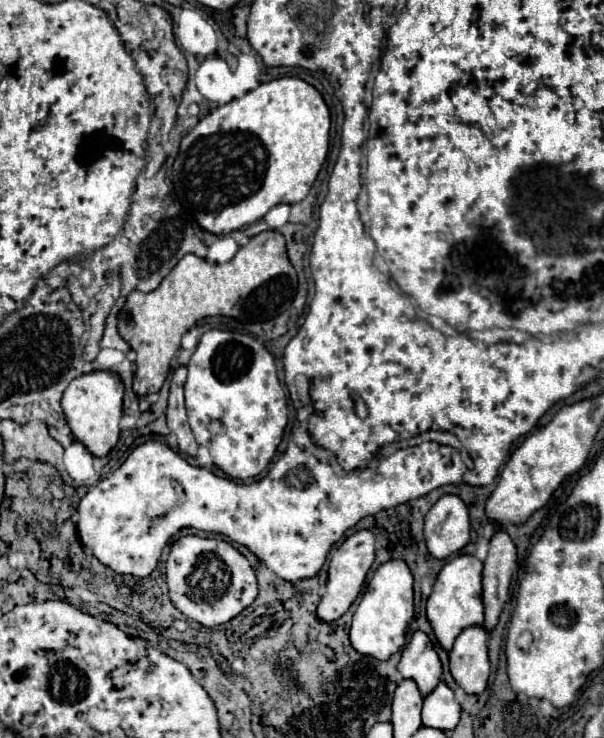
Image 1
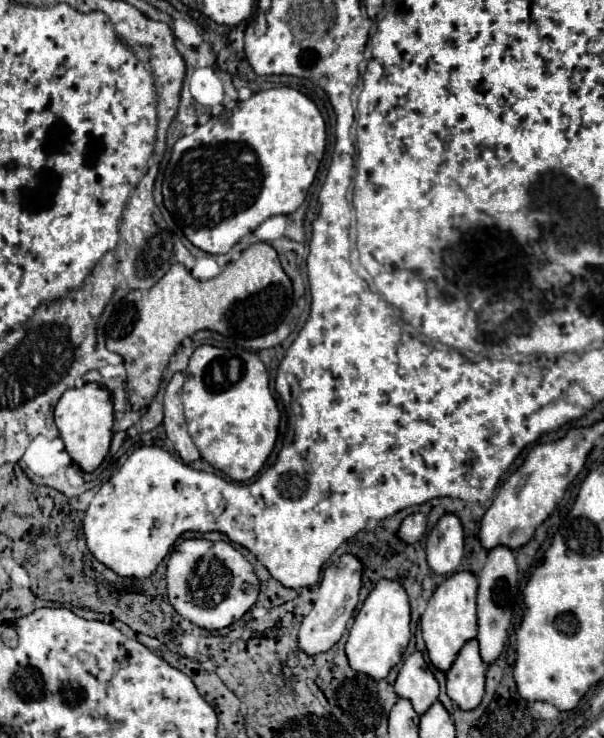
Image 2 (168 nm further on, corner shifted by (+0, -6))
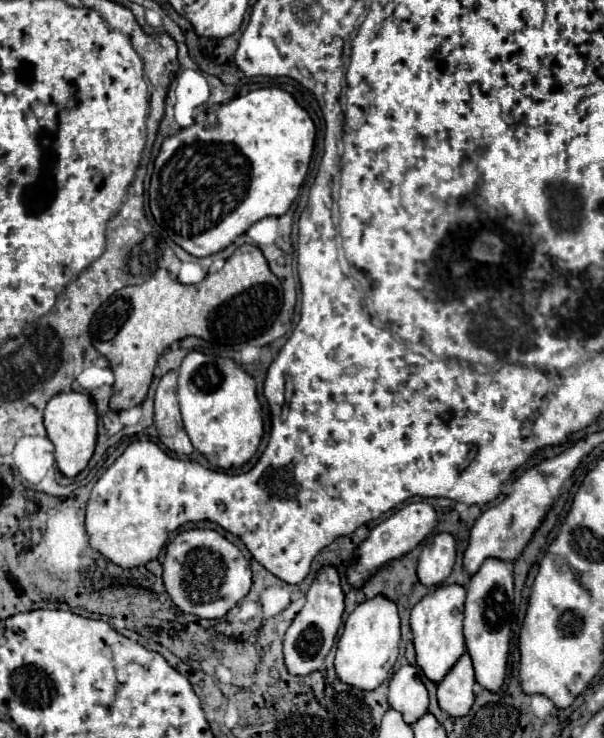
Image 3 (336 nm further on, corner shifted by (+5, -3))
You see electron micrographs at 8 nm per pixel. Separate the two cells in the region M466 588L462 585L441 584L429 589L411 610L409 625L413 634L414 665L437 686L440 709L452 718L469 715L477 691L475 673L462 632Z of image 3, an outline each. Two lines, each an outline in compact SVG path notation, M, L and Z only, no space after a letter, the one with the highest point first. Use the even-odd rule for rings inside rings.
M441 584L429 589L411 610L409 625L413 634L415 651L414 665L419 668L429 681L438 686L446 674L466 652L466 644L462 632L463 609L466 599L466 588L462 585Z
M464 652L437 686L438 706L452 718L465 717L474 704L476 691L472 660Z

